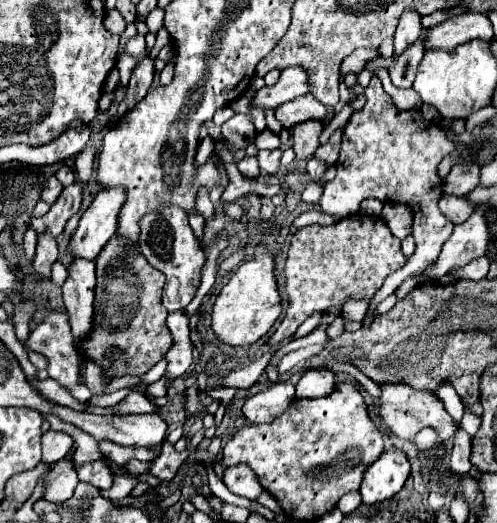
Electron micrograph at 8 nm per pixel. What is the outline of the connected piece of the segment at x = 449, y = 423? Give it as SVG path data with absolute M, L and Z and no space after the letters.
M380 385L380 389L382 389L382 397L380 397L380 401L382 401L382 407L380 407L382 419L396 437L412 439L424 427L432 427L438 433L438 441L432 447L420 451L420 455L426 459L426 467L430 471L438 471L440 465L442 465L442 459L448 453L448 445L450 445L450 439L452 439L454 429L456 429L452 417L444 409L444 403L436 395L412 389L410 385Z

